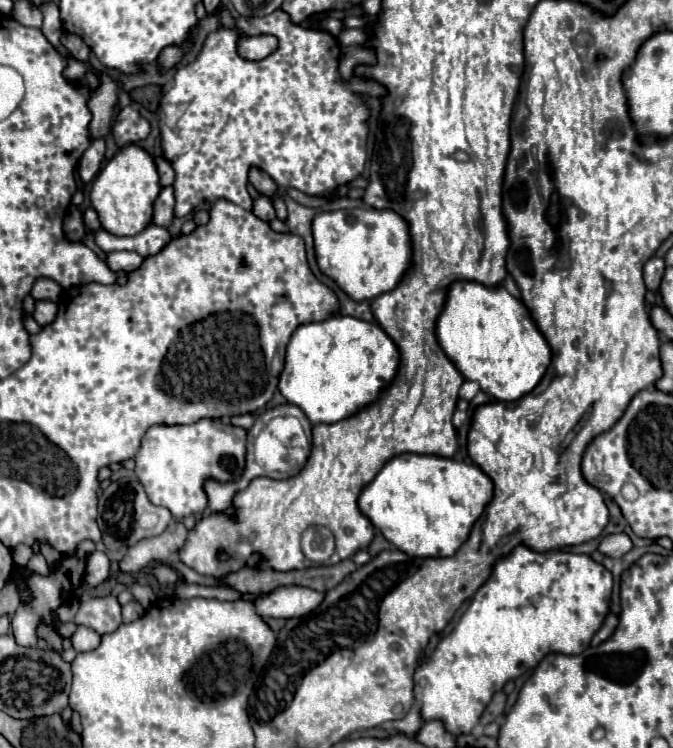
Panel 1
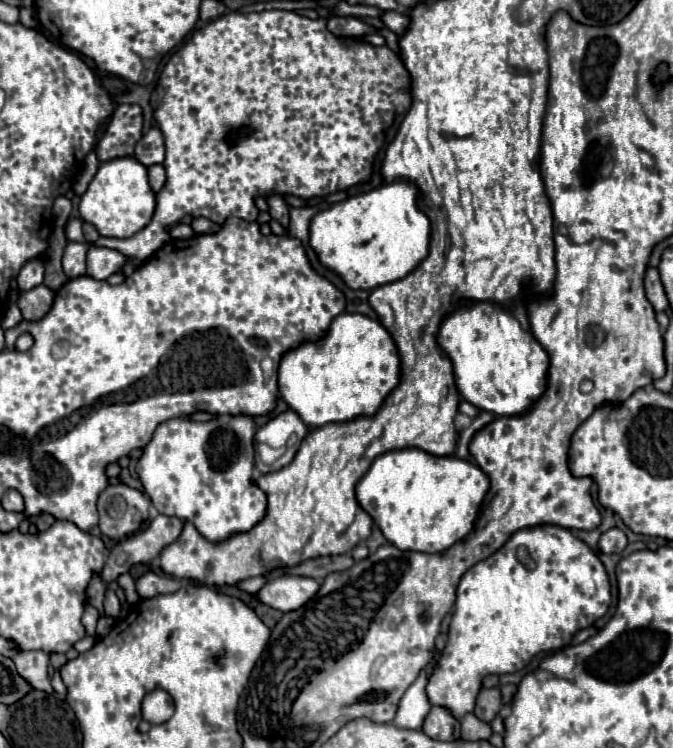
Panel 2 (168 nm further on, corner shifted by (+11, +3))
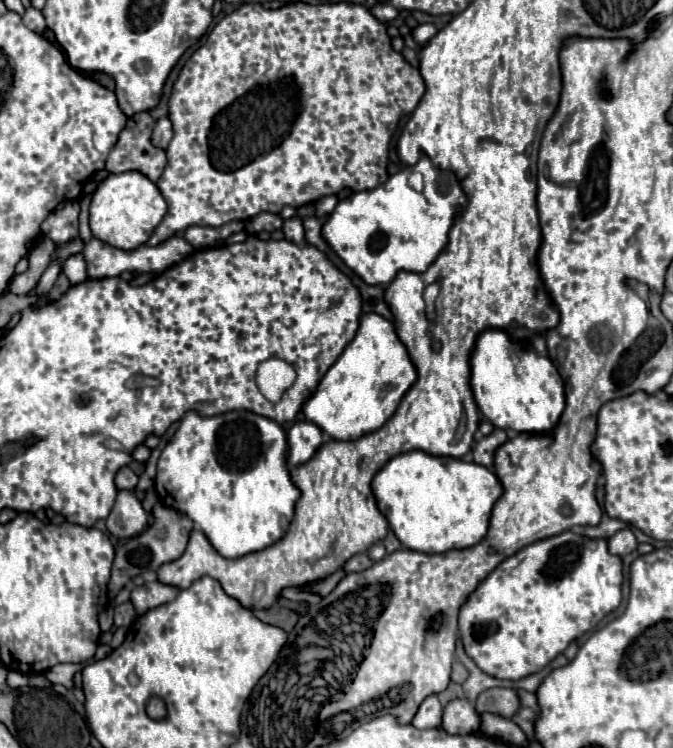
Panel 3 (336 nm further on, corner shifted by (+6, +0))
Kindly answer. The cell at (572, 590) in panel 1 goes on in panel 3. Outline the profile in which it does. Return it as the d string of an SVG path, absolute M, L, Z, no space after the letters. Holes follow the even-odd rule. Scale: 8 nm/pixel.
M564 531L564 533L558 533L554 537L548 537L548 539L542 539L542 541L536 541L524 549L520 549L518 553L510 555L508 559L504 559L472 593L470 597L466 599L466 603L462 605L460 609L460 619L458 619L458 629L460 629L460 639L462 639L462 645L466 649L466 655L484 671L488 673L490 677L496 677L496 679L522 679L526 675L532 675L532 673L538 673L540 669L544 669L556 655L564 653L564 649L574 641L578 639L580 635L584 635L586 631L594 629L608 613L612 613L620 601L622 601L622 559L618 561L618 555L612 555L608 551L608 541L606 539L588 539L584 535L578 535L574 531Z

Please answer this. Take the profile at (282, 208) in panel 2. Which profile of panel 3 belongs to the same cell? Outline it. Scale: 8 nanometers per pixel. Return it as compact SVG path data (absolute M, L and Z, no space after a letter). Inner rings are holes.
M290 217L290 219L284 219L284 237L286 241L292 241L296 245L304 243L304 227L302 227L302 221L300 217Z

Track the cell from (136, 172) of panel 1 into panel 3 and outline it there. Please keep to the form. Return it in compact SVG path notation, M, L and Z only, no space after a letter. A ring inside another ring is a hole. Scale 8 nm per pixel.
M126 171L120 175L108 175L94 191L90 203L90 231L100 241L130 251L150 239L164 215L166 201L156 183L152 183L144 173Z

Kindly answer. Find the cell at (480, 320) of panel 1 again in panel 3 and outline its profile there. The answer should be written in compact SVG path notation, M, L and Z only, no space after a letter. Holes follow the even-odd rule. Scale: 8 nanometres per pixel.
M486 329L476 337L470 353L470 387L482 415L494 423L494 427L512 429L516 433L546 433L558 423L564 409L564 385L554 363L538 355L530 343L514 341L502 329Z

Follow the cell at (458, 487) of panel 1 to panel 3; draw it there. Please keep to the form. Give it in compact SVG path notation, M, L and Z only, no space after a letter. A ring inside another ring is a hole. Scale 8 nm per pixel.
M408 451L390 459L374 477L372 493L378 501L380 513L388 519L390 529L408 549L422 553L446 553L452 549L466 549L484 539L488 531L490 511L502 495L498 477L484 465L474 461L460 461L452 457L432 457L424 451Z

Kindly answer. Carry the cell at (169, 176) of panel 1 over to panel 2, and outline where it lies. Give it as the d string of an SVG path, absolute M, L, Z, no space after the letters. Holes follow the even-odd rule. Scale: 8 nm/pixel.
M151 128L135 146L135 158L145 164L161 164L165 156L165 146L163 146L163 134L159 128Z

